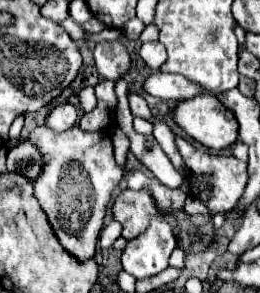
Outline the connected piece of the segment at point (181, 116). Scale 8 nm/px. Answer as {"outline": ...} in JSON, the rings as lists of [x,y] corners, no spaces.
{"outline":[[[212,94],[180,102],[174,110],[174,120],[188,136],[216,152],[230,148],[238,140],[234,114]]]}

